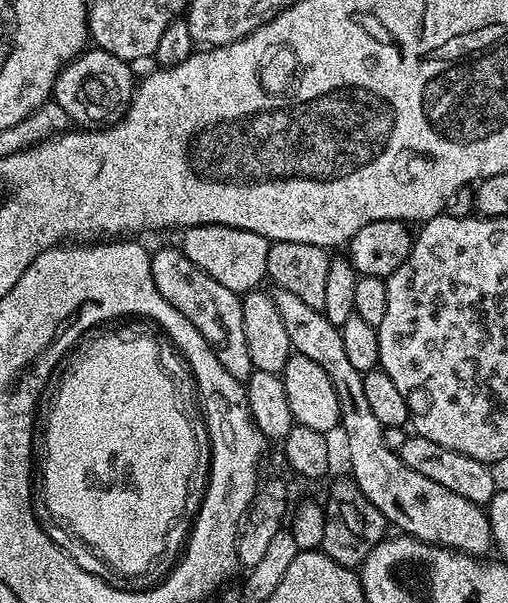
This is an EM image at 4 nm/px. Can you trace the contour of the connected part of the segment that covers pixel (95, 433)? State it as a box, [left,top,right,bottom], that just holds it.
[39,333,197,579]

